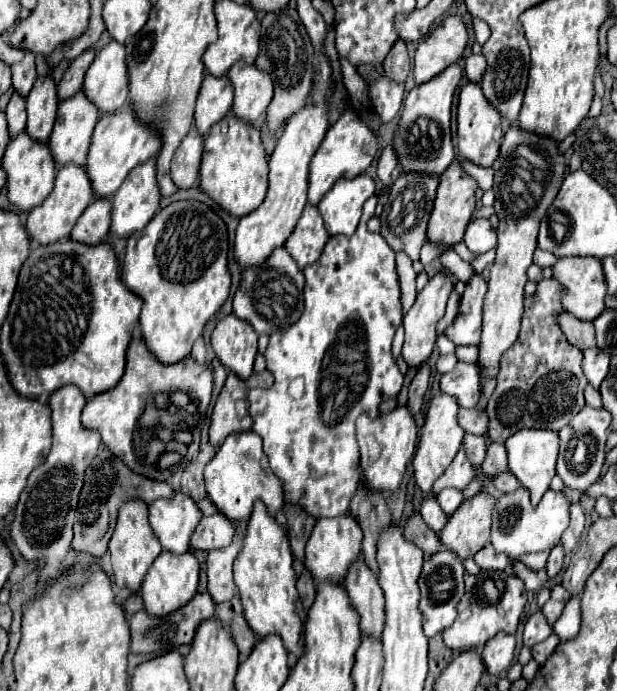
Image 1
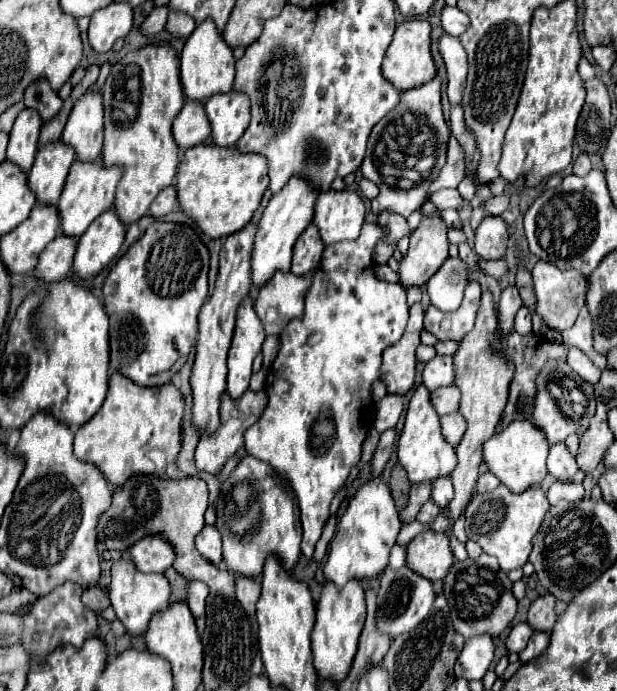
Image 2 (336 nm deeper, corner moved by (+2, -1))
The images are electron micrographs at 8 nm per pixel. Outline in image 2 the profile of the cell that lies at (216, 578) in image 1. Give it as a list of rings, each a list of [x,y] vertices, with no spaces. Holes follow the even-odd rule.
[[[242,577],[236,581],[236,597],[238,601],[242,603],[242,607],[248,611],[248,613],[254,613],[256,611],[256,601],[260,597],[260,587],[258,587],[258,581],[256,579],[248,579],[248,577]]]

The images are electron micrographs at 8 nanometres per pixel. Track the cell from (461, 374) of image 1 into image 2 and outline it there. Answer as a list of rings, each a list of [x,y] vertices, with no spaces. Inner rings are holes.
[[[436,355],[434,359],[430,359],[424,367],[422,381],[430,391],[434,391],[436,387],[452,385],[454,383],[454,361],[452,361],[452,357],[450,355]]]

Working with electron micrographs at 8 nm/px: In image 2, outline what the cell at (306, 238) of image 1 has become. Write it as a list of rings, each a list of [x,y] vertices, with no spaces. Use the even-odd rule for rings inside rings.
[[[308,225],[302,235],[296,239],[294,245],[294,257],[292,257],[292,273],[294,275],[304,275],[320,265],[324,251],[324,243],[320,239],[320,233],[314,225]]]

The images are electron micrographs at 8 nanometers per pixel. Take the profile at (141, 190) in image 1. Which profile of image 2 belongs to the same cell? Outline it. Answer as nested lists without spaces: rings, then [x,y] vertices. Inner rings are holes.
[[[112,209],[94,219],[92,227],[88,227],[88,231],[76,243],[72,273],[78,279],[98,275],[120,251],[124,235],[126,227],[120,227],[120,223],[116,223]]]

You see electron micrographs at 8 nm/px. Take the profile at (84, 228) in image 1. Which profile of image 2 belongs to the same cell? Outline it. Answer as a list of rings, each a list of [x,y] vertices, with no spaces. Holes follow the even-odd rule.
[[[58,235],[40,253],[34,277],[44,283],[54,283],[68,277],[74,253],[76,253],[76,239],[64,239],[64,235]]]

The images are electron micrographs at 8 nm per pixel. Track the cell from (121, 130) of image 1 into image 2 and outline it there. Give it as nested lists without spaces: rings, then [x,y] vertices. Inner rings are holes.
[[[76,161],[72,163],[58,201],[60,229],[64,235],[80,237],[98,215],[112,207],[112,191],[116,191],[116,179],[120,179],[120,171],[104,171],[104,167],[100,167],[100,161],[96,161],[92,167]]]

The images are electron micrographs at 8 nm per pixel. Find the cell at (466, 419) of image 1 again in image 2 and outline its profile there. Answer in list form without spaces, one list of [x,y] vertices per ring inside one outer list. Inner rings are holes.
[[[454,385],[448,387],[438,387],[436,391],[430,393],[432,405],[438,415],[448,415],[452,411],[458,411],[458,401],[460,401],[460,391]]]

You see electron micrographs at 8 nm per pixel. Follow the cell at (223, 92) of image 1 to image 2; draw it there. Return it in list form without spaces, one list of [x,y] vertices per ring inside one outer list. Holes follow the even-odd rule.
[[[186,103],[174,119],[172,135],[182,149],[206,143],[210,139],[210,127],[208,117],[204,115],[204,107],[200,103]]]

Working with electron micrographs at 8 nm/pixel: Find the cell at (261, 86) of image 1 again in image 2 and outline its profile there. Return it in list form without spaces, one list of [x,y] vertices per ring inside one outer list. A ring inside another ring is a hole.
[[[230,91],[228,95],[214,95],[204,103],[204,109],[212,127],[212,143],[218,147],[234,147],[244,133],[244,127],[248,127],[248,97],[236,91]]]

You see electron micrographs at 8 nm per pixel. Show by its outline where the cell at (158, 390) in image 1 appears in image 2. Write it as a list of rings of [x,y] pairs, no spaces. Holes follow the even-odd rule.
[[[114,373],[108,383],[108,395],[98,413],[74,435],[74,455],[80,461],[92,463],[100,469],[104,479],[114,487],[122,487],[132,475],[158,473],[150,459],[150,449],[166,453],[166,463],[172,463],[180,451],[180,421],[184,415],[184,399],[172,385],[140,387],[120,373]]]

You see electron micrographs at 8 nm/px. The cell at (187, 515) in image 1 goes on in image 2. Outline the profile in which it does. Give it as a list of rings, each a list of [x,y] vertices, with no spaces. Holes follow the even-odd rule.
[[[148,535],[132,545],[132,561],[142,573],[164,573],[174,563],[172,545],[162,535]]]

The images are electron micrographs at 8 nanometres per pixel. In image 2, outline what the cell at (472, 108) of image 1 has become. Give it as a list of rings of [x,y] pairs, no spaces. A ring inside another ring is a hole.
[[[446,33],[438,41],[438,49],[444,59],[446,73],[448,73],[448,85],[446,85],[448,99],[450,99],[450,103],[460,103],[460,95],[464,91],[464,79],[468,73],[466,51],[464,51],[460,39],[446,35]]]

